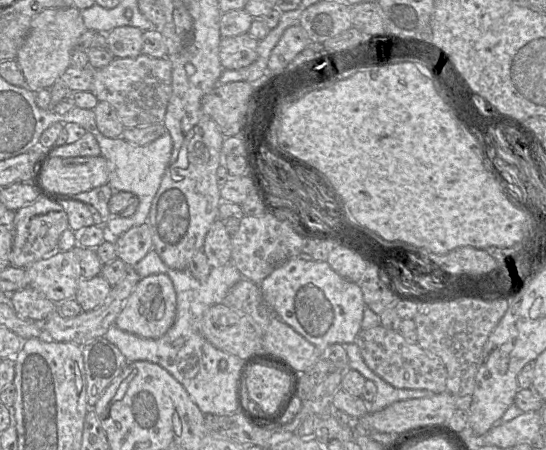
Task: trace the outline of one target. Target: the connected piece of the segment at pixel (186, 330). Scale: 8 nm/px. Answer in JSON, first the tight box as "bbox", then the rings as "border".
{"bbox":[104,249,243,415],"border":[[[153,249],[132,267],[140,278],[167,274],[173,282],[177,309],[173,325],[159,338],[145,338],[112,325],[104,337],[114,344],[128,362],[150,361],[171,373],[205,414],[230,415],[238,412],[235,386],[242,364],[240,357],[224,352],[209,343],[198,331],[198,321],[211,306],[224,301],[229,290],[243,277],[232,261],[211,269],[206,280],[196,279],[187,269],[168,267]]]}

